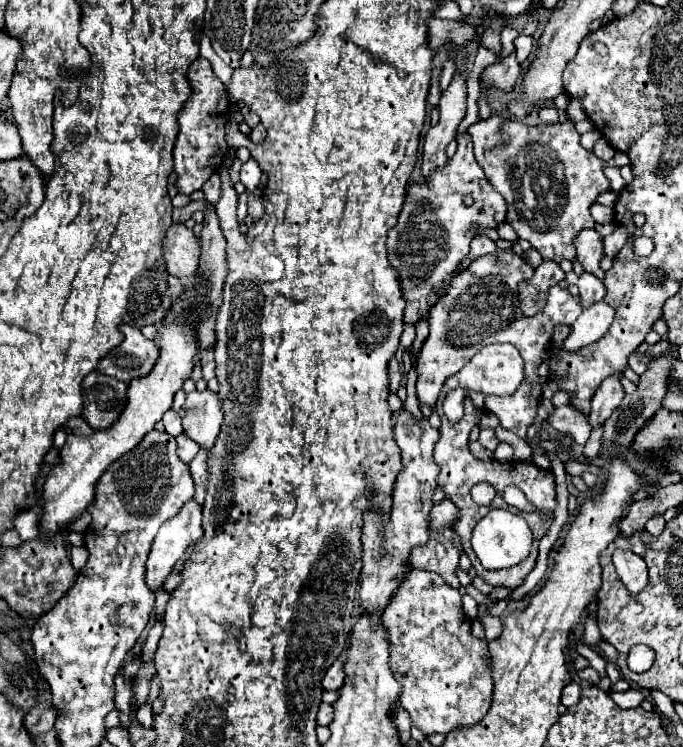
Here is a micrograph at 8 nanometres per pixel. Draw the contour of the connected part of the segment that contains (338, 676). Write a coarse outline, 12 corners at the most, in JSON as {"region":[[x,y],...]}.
{"region":[[338,658],[326,672],[324,690],[346,684],[344,660]]}

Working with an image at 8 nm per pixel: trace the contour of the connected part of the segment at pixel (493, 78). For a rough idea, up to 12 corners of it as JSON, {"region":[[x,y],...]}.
{"region":[[514,54],[482,72],[486,86],[512,88],[520,76]]}

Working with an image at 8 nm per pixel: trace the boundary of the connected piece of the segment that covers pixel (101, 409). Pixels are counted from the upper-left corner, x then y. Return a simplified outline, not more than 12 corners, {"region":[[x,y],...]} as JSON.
{"region":[[104,374],[82,380],[82,418],[112,426],[126,404],[126,382]]}

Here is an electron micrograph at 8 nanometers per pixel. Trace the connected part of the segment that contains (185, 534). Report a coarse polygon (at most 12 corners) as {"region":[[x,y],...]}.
{"region":[[186,502],[162,524],[146,562],[162,588],[188,546],[202,538],[202,506]]}

